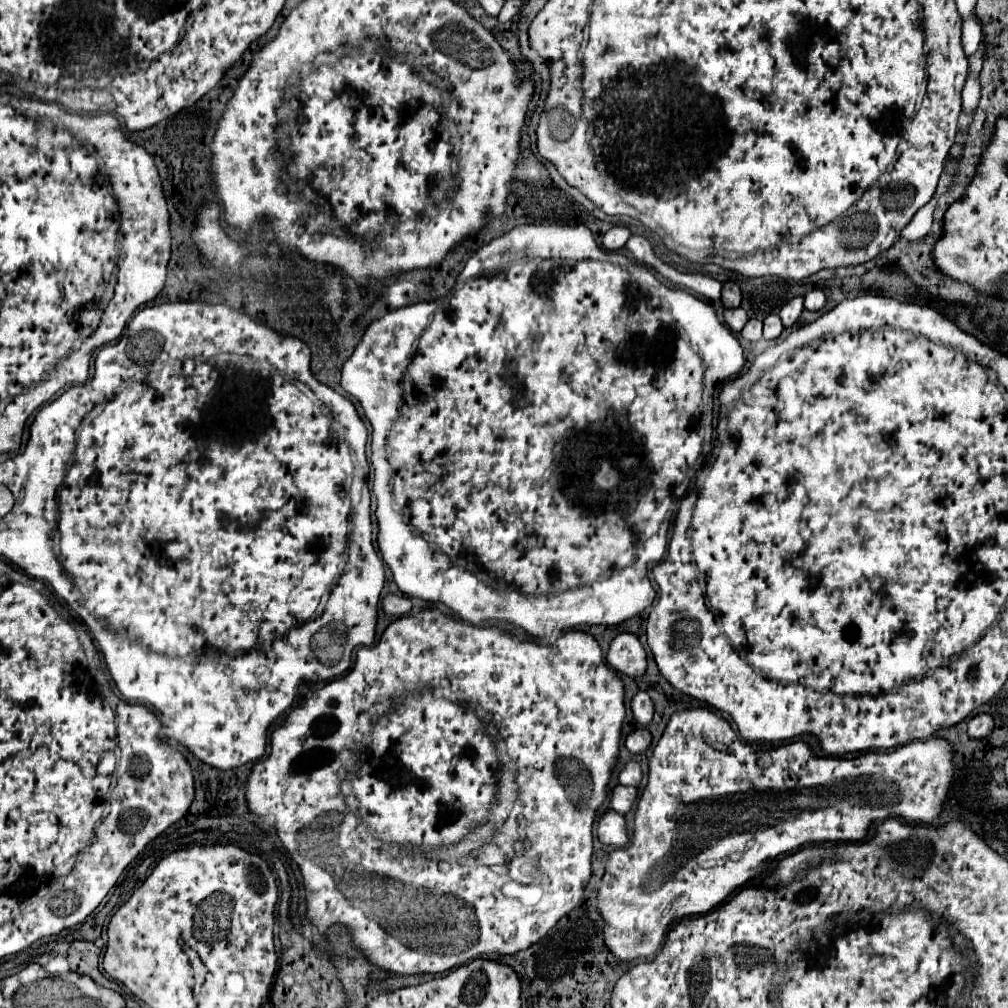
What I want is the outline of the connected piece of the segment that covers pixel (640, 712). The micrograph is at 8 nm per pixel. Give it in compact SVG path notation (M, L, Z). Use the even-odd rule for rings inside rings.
M640 691L634 699L632 699L632 713L634 713L634 719L640 723L640 725L648 725L654 717L654 703L650 699L650 695L646 691Z

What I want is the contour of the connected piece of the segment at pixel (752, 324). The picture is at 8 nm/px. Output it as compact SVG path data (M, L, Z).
M750 319L740 333L742 333L742 337L748 339L748 341L758 341L758 339L762 339L762 321Z

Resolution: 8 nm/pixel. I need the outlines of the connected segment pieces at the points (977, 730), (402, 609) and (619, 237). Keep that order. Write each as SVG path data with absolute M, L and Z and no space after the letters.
M980 713L968 721L968 737L970 739L988 739L994 729L994 719L988 713Z
M388 593L388 595L382 599L382 609L384 609L388 615L402 617L402 615L408 615L408 613L410 613L412 603L410 603L408 597L402 597L402 595L396 595L396 593Z
M612 227L606 235L604 235L604 239L602 239L602 245L604 245L604 249L608 249L608 251L618 251L620 247L624 247L626 245L626 241L628 241L628 237L630 237L632 233L630 233L630 229L626 229L626 227Z

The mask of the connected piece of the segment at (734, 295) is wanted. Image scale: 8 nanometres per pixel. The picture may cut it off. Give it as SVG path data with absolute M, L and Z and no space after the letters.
M726 281L722 285L722 303L724 303L724 307L736 309L736 307L740 307L740 301L742 301L740 287L734 281Z

